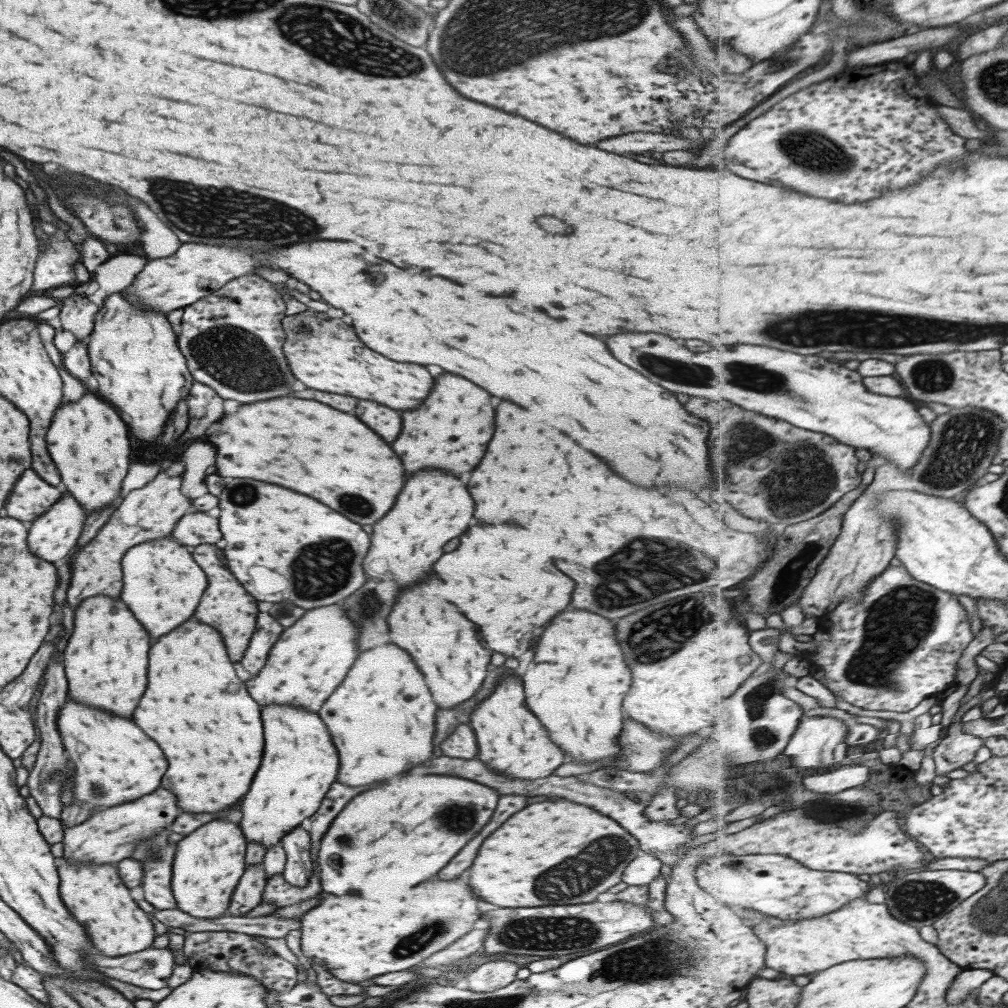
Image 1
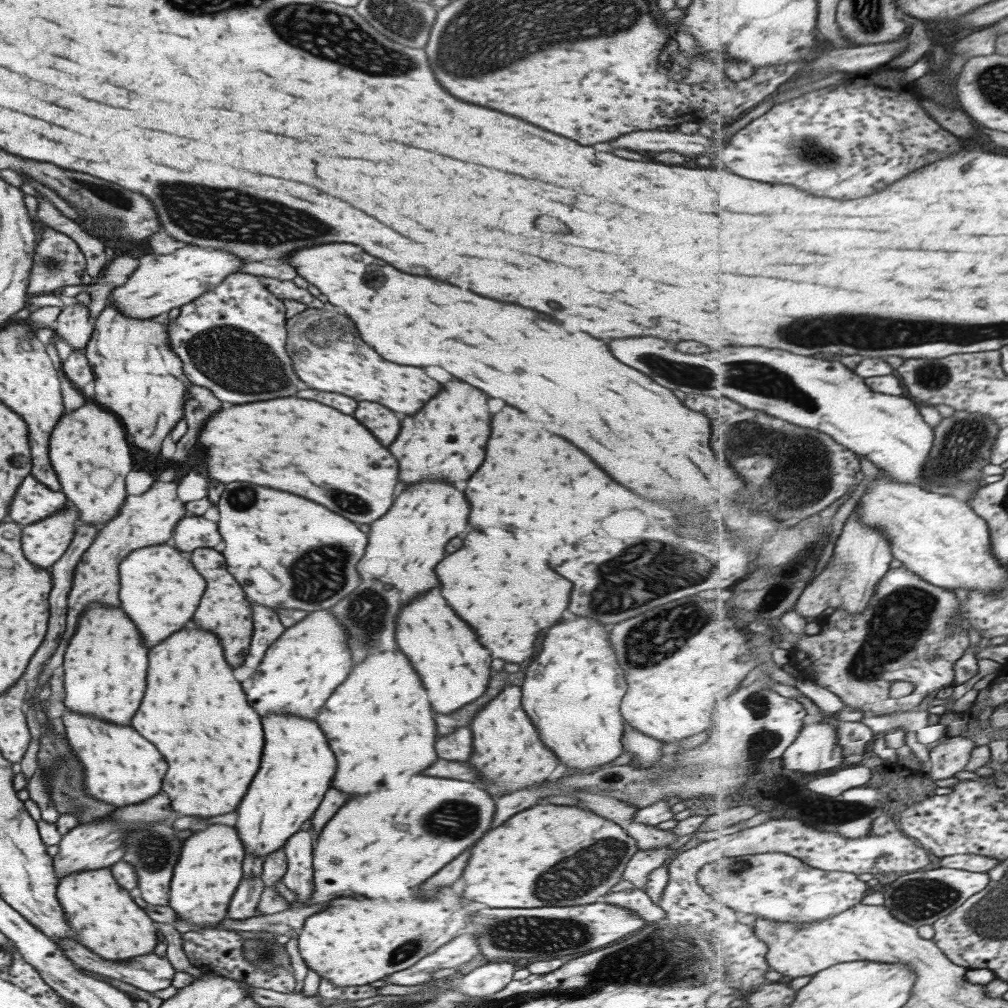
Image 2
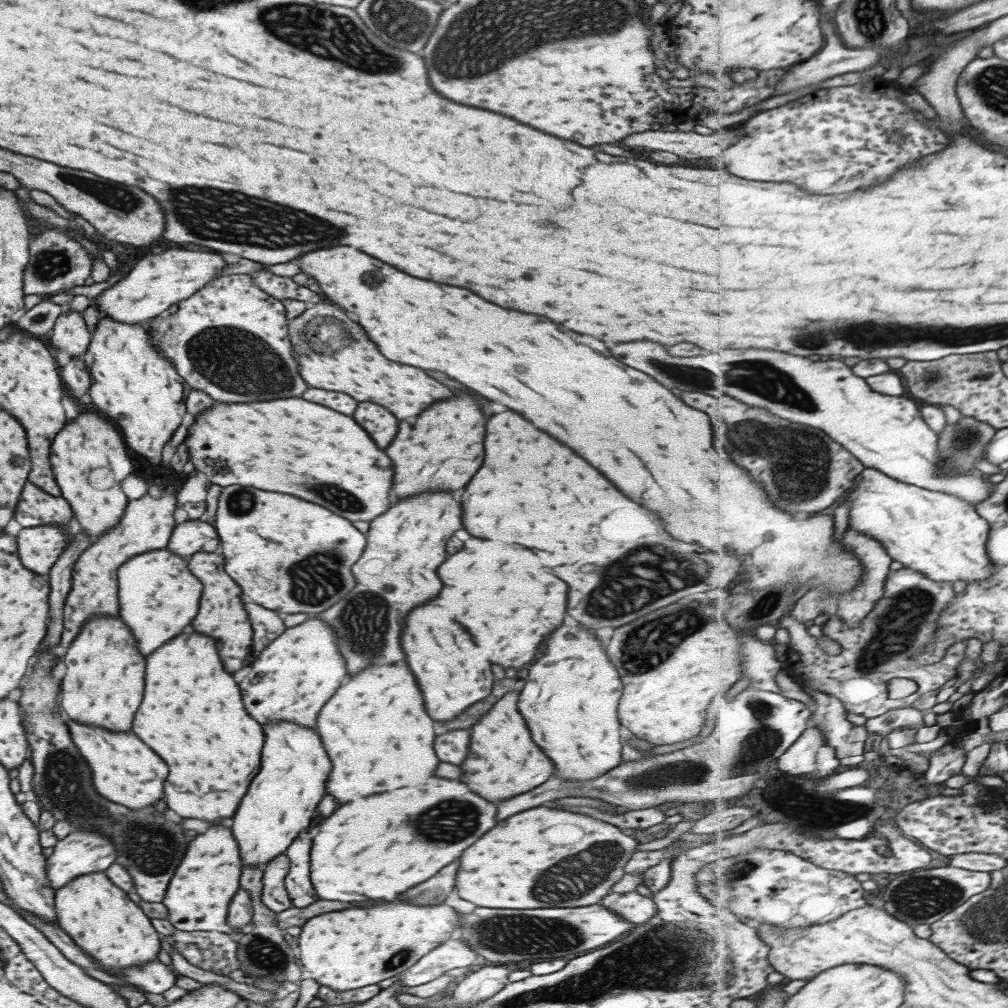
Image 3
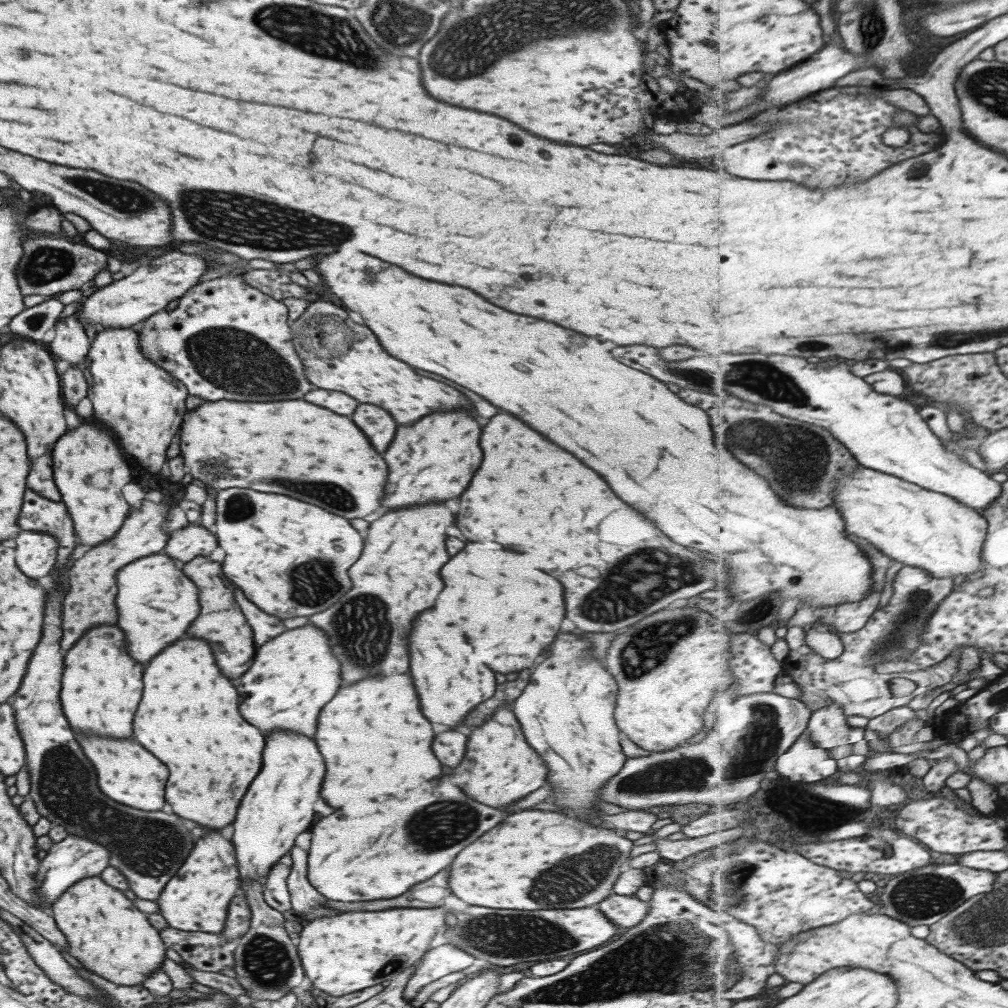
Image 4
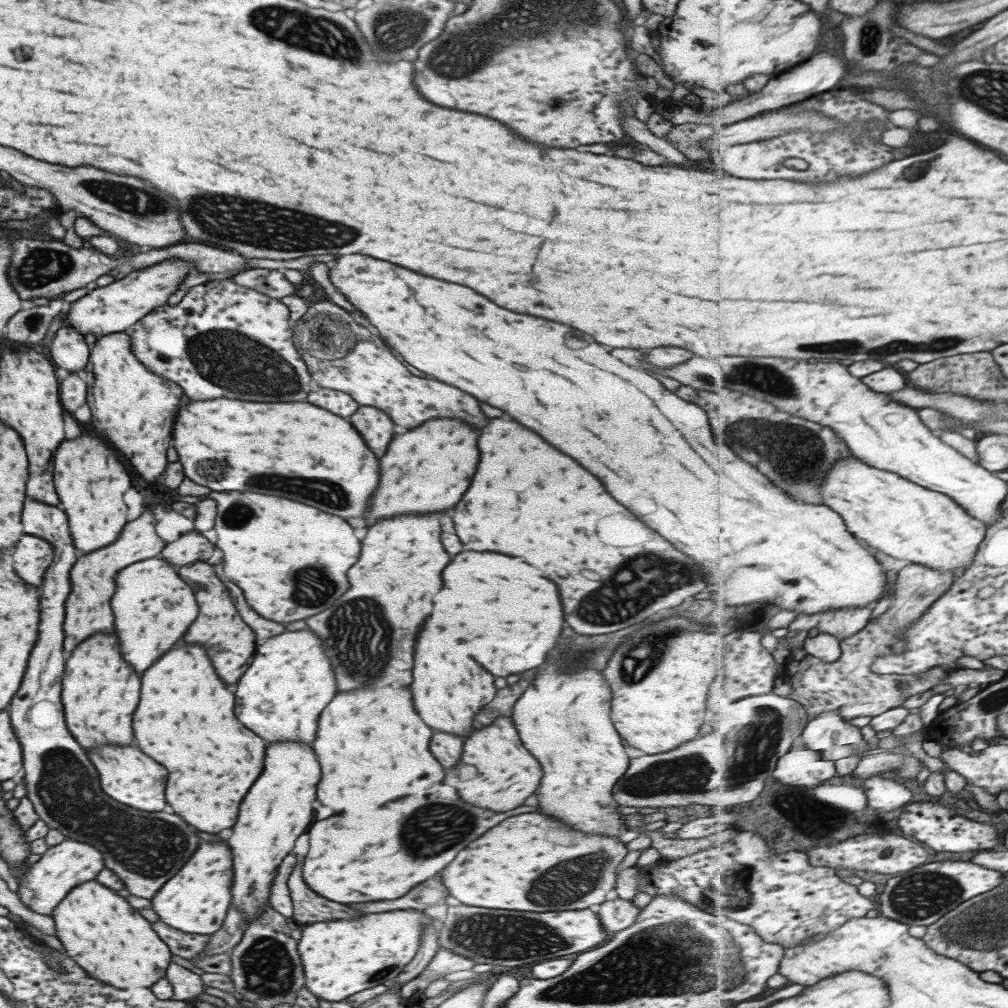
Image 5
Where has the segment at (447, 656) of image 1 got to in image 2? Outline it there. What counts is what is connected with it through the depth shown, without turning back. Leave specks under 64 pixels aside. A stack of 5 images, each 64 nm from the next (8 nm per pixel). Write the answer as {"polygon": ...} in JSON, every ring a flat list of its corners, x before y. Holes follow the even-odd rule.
{"polygon":[[431,592,431,594,425,594,425,596,419,596,419,598,415,598,415,600,411,600,411,604,407,604,405,608,401,608,401,612,399,612,399,616,397,616,397,632,395,632,395,642,397,642,397,646,399,646,399,650,407,656,407,660,411,662,411,666,415,668,415,672,419,674,419,678,421,678,421,682,423,682,423,688,425,688,425,692,427,692,427,700,429,700,429,704,431,704,431,710,433,712,437,712,437,714,451,714,451,712,455,712,455,710,459,710,459,708,463,708,464,704,469,704,471,700,475,700,479,698,479,694,483,694,485,692,485,688,487,688,487,682,489,682,489,660,485,658,485,662,481,662,479,658,477,658,477,652,479,652,479,648,477,648,477,644,471,640,471,636,467,636,467,634,473,634,473,630,467,626,467,624,463,624,463,620,459,620,453,612,451,612,451,608,447,608,447,604,443,604,443,608,437,608,437,606,441,606,441,598,439,598,439,592],[477,680,481,680,481,684,485,684,485,688,483,690,475,690,475,686,473,684,477,684]]}

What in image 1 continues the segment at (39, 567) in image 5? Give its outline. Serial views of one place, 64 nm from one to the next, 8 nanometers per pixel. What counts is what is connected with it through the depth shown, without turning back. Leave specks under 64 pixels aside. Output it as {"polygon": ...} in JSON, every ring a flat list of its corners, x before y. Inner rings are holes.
{"polygon":[[61,490,59,500,55,500,55,504,51,504,42,516,35,518,27,527,27,550,45,562,59,562,64,559,71,548,75,546,75,541,81,534,83,522,86,520,86,511,81,504,67,492]]}

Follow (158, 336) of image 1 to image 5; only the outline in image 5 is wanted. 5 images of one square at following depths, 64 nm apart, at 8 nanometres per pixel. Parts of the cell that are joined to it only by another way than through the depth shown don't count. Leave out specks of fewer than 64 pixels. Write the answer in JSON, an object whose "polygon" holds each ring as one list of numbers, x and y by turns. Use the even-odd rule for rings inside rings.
{"polygon":[[61,324,48,344,50,362,71,374,82,374,93,432,105,438,131,464,139,478,155,482,167,464,165,452,171,446,171,422,182,390,171,380,147,370,131,354,126,331,97,337,90,352,83,338,75,328]]}

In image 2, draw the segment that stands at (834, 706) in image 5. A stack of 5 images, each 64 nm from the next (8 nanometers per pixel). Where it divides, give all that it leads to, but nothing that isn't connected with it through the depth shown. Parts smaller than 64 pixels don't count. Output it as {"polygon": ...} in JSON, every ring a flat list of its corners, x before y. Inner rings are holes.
{"polygon":[[901,566,890,568,865,612,853,615,841,608,830,613,830,619,820,635,805,634,803,630,808,620,794,609,785,612,779,622,789,632,799,636,797,646,791,652,791,660,799,670,805,672,804,676,833,691,848,707,879,716,913,710,925,698,934,696,943,687,953,684,955,664,963,658,971,644,967,630,958,629,961,614,962,602,957,599,955,592,935,586],[899,679,915,684,915,692,903,698,891,698,891,685]]}

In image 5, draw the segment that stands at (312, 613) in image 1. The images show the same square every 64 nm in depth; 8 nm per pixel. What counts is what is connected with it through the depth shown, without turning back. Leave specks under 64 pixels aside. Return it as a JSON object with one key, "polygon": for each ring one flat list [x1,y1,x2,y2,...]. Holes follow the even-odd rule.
{"polygon":[[309,630,283,632,279,636,267,638,254,648,253,660,243,676,235,684,235,718,251,732,255,732,267,744,273,742,303,742,311,744,315,738,315,724,319,712,335,696,335,680,331,674,329,660,321,652,319,638,311,636]]}

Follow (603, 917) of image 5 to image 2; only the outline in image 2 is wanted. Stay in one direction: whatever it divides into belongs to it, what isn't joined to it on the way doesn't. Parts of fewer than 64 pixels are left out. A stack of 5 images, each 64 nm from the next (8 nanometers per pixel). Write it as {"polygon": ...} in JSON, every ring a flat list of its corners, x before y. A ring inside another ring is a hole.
{"polygon":[[630,888,622,892,613,892,605,896,605,903,623,908,635,916,639,916,641,920,652,923,663,919,665,913,656,904,654,904,641,890]]}

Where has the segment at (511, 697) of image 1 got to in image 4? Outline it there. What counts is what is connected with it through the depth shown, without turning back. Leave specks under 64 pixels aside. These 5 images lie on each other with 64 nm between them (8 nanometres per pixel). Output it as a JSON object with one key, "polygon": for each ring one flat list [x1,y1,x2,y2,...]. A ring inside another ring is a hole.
{"polygon":[[503,702,491,714,491,718,485,720,480,726,483,728,475,728,469,734,469,738,451,730,451,732,437,734,431,742,431,750,435,758,443,766,451,766,451,768,455,766,447,778,451,780,451,784,459,786,467,798,479,804,485,802,491,808,505,808,521,800,529,792,537,790,545,782,545,774,547,774,545,764,523,738,519,722,513,716,512,706]]}

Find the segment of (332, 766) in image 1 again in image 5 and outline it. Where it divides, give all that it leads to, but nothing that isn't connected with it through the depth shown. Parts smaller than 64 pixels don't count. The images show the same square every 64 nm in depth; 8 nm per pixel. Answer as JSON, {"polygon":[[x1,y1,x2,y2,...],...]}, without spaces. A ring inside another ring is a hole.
{"polygon":[[275,742,275,744,269,744,269,748,265,750,265,760,263,760,263,770,259,774,259,778,251,784,249,792,243,796,241,800,241,806,239,806,239,814,237,814,237,822,233,824,231,828,231,840,227,840,227,846,231,848,231,867,232,867,232,882,230,883,230,907,234,907,239,913,245,916,247,926,253,918,257,918,261,911,270,907,268,899,270,894,270,887,273,878,276,874,276,869,281,864,281,860,291,853,293,848,293,841,299,834,303,834,310,827,311,815,313,814,313,808,311,808,311,802,315,800,315,784,319,780,319,766,317,766,317,760,315,760,315,752,311,752,311,744,303,744,303,742]]}

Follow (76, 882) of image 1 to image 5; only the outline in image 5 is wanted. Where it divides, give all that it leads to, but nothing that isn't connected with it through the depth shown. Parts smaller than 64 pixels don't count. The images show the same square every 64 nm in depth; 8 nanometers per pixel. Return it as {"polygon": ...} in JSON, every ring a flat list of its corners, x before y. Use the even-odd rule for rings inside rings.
{"polygon":[[95,880,79,884,59,902,59,905,50,914,56,938,61,943,67,955,69,955,91,976,113,990,119,989,125,994,136,994,141,988,149,989,159,978,165,976,167,964,172,962,171,953,167,946,155,935,150,928,150,923,135,908,117,896,110,888,105,888]]}

